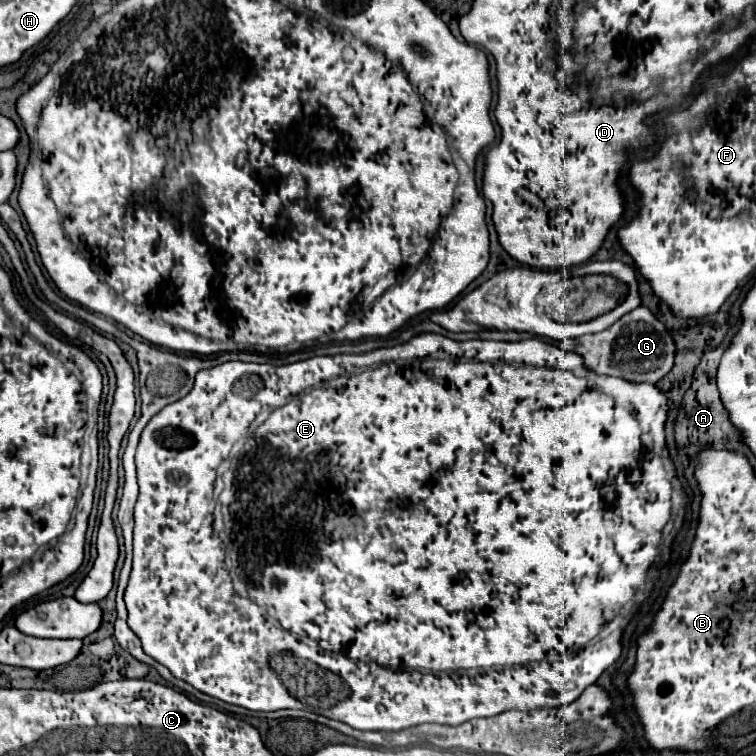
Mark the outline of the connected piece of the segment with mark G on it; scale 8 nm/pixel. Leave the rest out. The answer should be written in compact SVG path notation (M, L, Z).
M646 306L632 310L630 314L622 316L612 328L600 334L586 334L586 338L574 340L578 346L576 350L584 350L584 360L596 360L588 364L588 368L596 374L618 376L630 382L652 382L656 384L662 380L674 366L676 346L672 340L672 332L660 322Z

